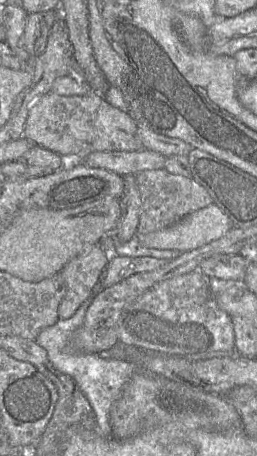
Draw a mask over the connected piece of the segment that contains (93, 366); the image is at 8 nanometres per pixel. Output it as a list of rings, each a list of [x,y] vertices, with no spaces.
[[[105,270],[94,286],[91,296],[78,308],[75,314],[69,319],[59,319],[54,325],[44,328],[35,340],[46,350],[54,367],[72,377],[78,384],[96,416],[96,432],[103,437],[113,437],[110,424],[111,408],[122,394],[125,385],[131,377],[139,370],[146,370],[132,362],[115,358],[104,358],[100,354],[73,353],[70,346],[73,332],[83,324],[86,311],[92,299],[103,288],[104,279]]]

